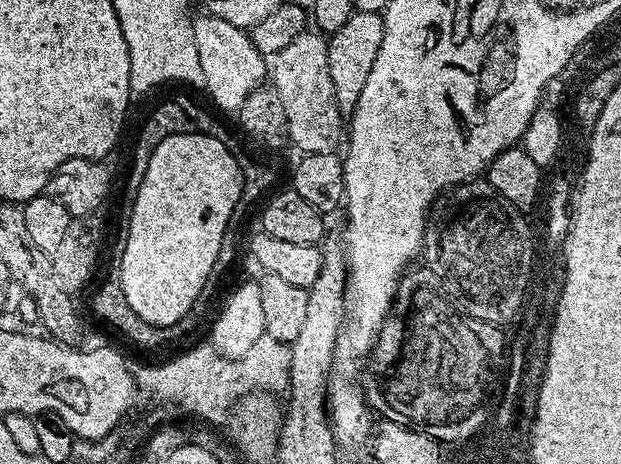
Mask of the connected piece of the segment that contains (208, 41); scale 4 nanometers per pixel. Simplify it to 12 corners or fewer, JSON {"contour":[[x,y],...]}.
{"contour":[[206,16],[191,24],[203,86],[238,111],[269,66],[248,31]]}

